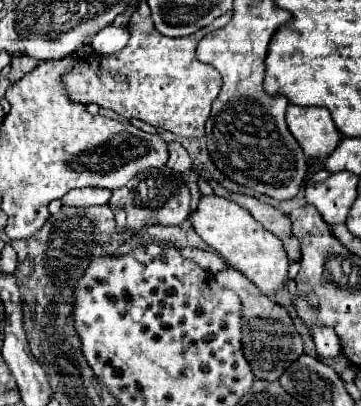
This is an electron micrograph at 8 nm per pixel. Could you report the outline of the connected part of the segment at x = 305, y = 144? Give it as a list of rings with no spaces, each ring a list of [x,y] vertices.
[[[290,104],[286,110],[286,124],[302,152],[312,158],[332,154],[342,138],[326,108]]]

